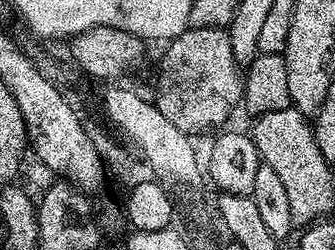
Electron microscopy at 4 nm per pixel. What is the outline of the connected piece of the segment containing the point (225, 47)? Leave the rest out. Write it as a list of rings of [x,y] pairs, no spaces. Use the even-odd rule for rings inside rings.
[[[189,27],[167,46],[156,84],[154,103],[157,110],[189,136],[224,123],[242,99],[243,75],[232,52],[229,33],[221,27]]]

